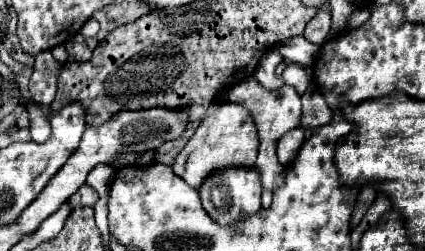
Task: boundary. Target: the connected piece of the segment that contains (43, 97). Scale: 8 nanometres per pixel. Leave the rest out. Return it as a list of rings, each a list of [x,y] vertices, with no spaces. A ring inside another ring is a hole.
[[[41,52],[35,56],[33,74],[29,80],[29,92],[37,104],[47,106],[53,102],[55,88],[57,88],[57,76],[61,68],[63,66],[51,56],[51,52]]]

